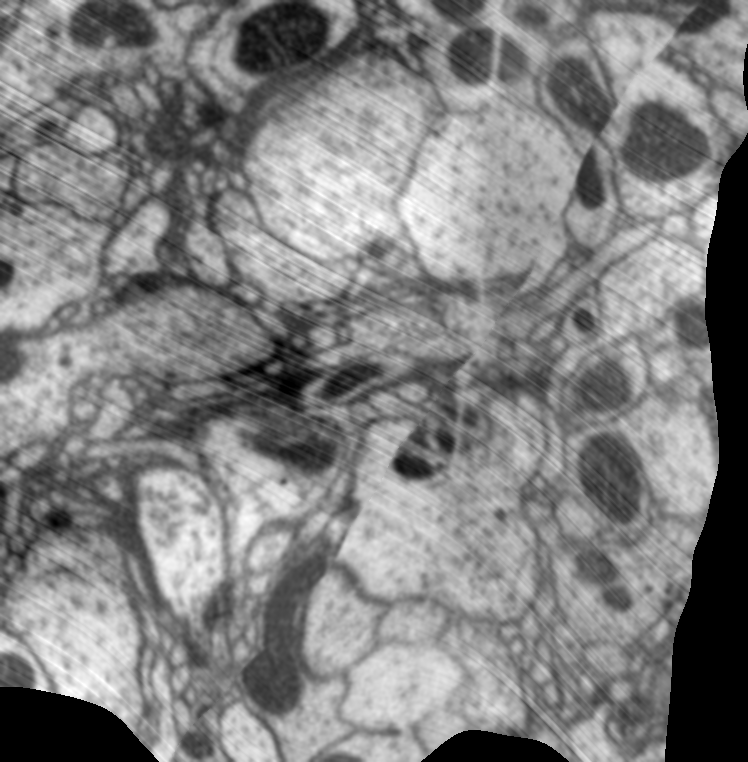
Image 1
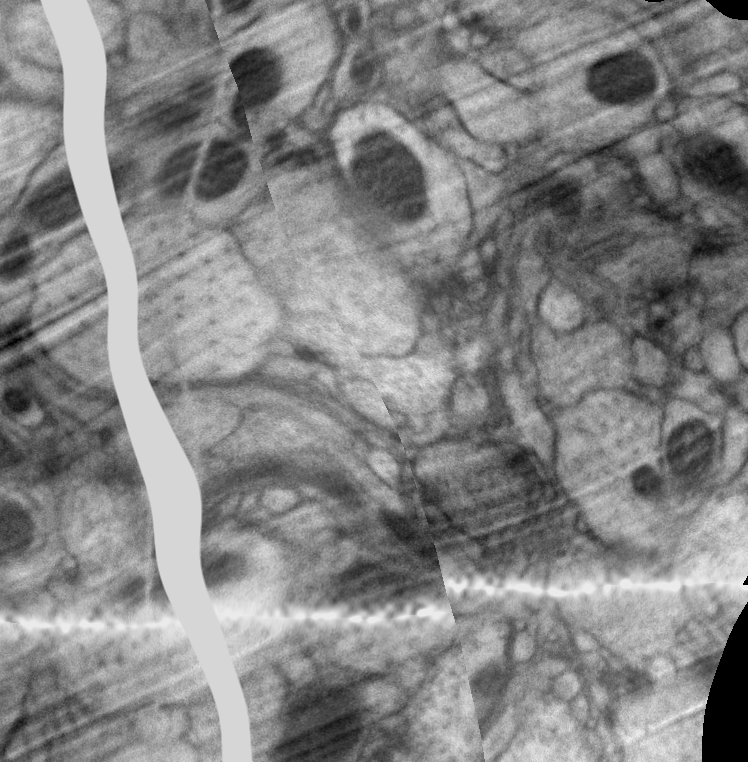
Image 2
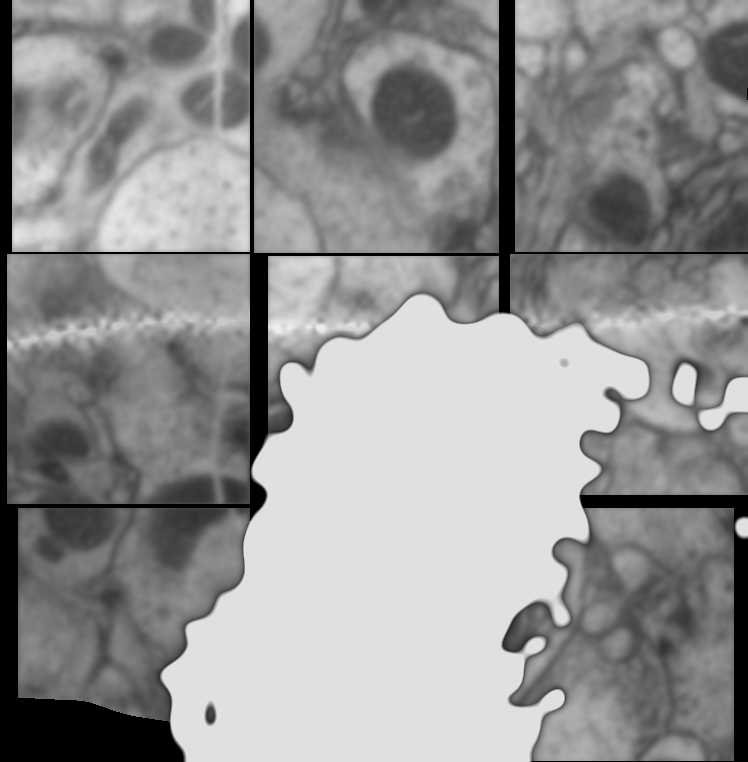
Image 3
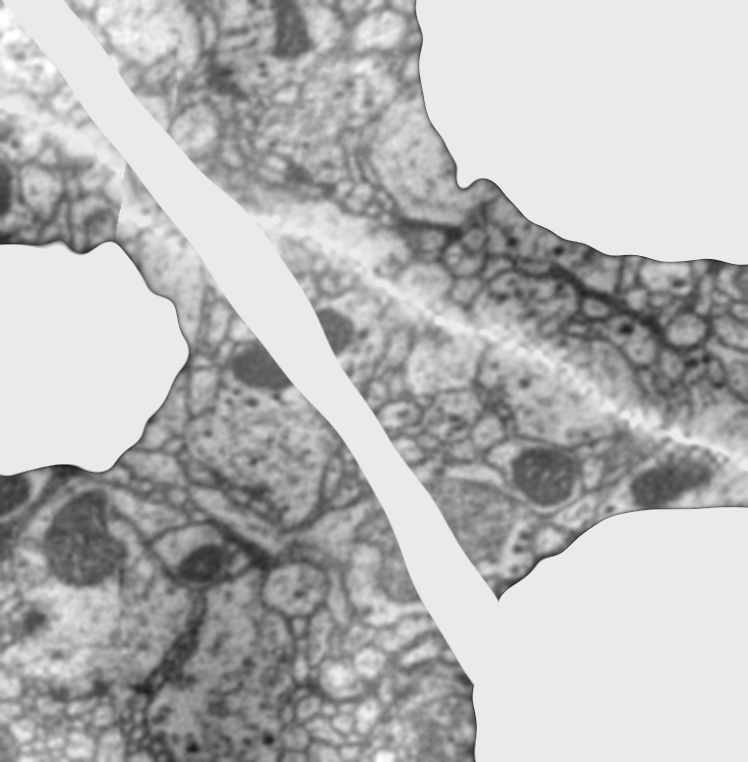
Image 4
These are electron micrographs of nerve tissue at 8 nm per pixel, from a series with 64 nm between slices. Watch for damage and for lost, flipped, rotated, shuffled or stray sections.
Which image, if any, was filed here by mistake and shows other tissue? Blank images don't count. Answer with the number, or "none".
4

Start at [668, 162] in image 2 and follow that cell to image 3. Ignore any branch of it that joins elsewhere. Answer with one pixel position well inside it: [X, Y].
[706, 126]

